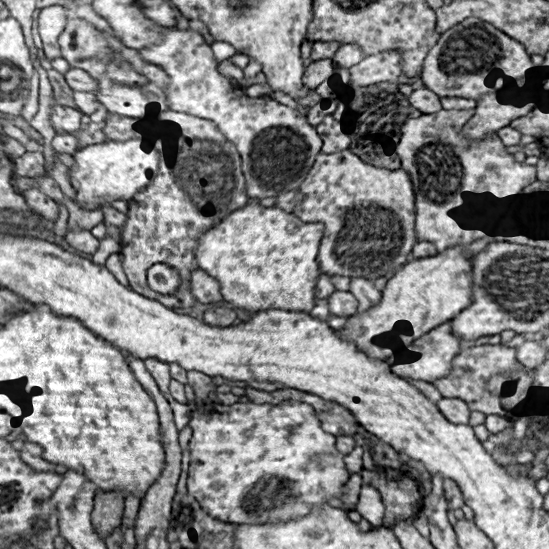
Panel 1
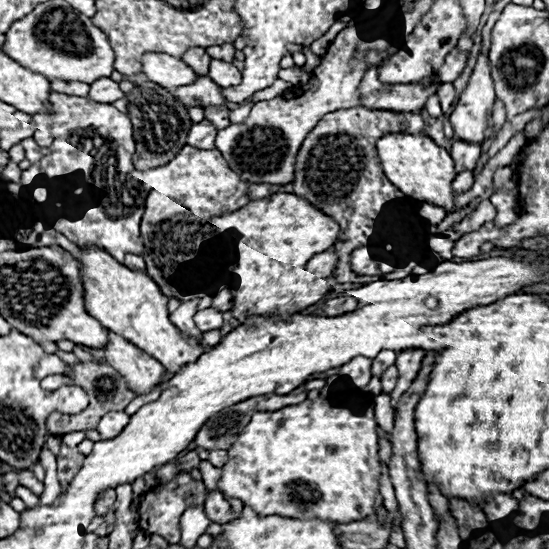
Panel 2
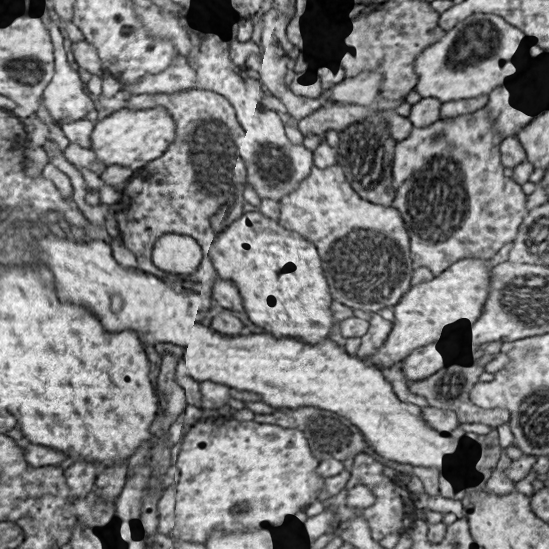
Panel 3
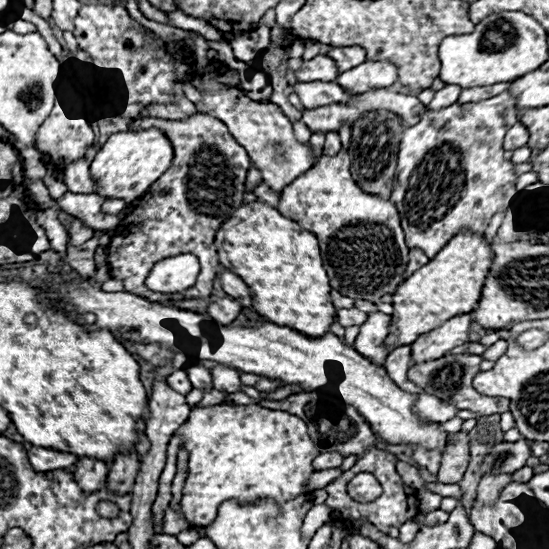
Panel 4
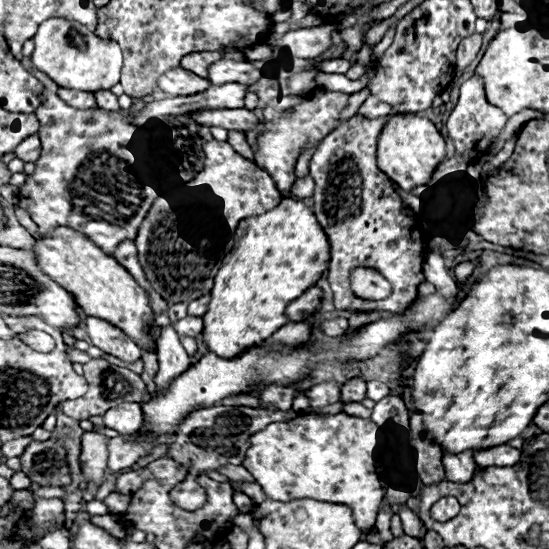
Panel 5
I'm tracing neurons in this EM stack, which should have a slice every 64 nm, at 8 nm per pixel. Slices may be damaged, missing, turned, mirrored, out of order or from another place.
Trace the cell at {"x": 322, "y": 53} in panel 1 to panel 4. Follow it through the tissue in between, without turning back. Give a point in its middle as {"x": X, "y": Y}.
{"x": 315, "y": 49}

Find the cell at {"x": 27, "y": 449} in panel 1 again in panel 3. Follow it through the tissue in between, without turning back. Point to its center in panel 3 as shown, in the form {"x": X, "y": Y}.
{"x": 35, "y": 456}

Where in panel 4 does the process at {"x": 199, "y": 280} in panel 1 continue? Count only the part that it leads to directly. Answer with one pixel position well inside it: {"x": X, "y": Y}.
{"x": 236, "y": 288}

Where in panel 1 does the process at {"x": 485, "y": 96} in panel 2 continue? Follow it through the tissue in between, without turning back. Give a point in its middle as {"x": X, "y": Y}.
{"x": 65, "y": 119}

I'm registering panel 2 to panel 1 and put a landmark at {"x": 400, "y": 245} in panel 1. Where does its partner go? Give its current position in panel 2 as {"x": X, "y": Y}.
{"x": 155, "y": 259}

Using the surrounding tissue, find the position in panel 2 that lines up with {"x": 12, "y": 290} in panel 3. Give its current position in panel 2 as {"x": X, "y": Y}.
{"x": 537, "y": 298}

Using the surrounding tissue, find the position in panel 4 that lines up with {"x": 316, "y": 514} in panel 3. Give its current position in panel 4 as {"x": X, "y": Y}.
{"x": 323, "y": 501}

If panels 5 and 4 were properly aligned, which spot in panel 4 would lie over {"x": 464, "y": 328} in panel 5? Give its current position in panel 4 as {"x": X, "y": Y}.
{"x": 75, "y": 327}

